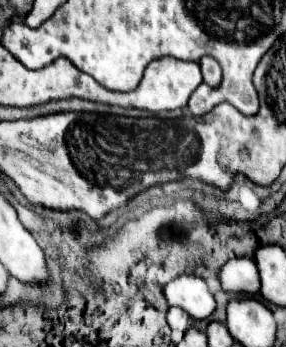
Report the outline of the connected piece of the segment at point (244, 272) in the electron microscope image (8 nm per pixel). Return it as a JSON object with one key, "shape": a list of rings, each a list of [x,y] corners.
{"shape":[[[231,258],[221,266],[217,278],[223,292],[229,292],[229,294],[259,292],[259,274],[251,258]]]}

